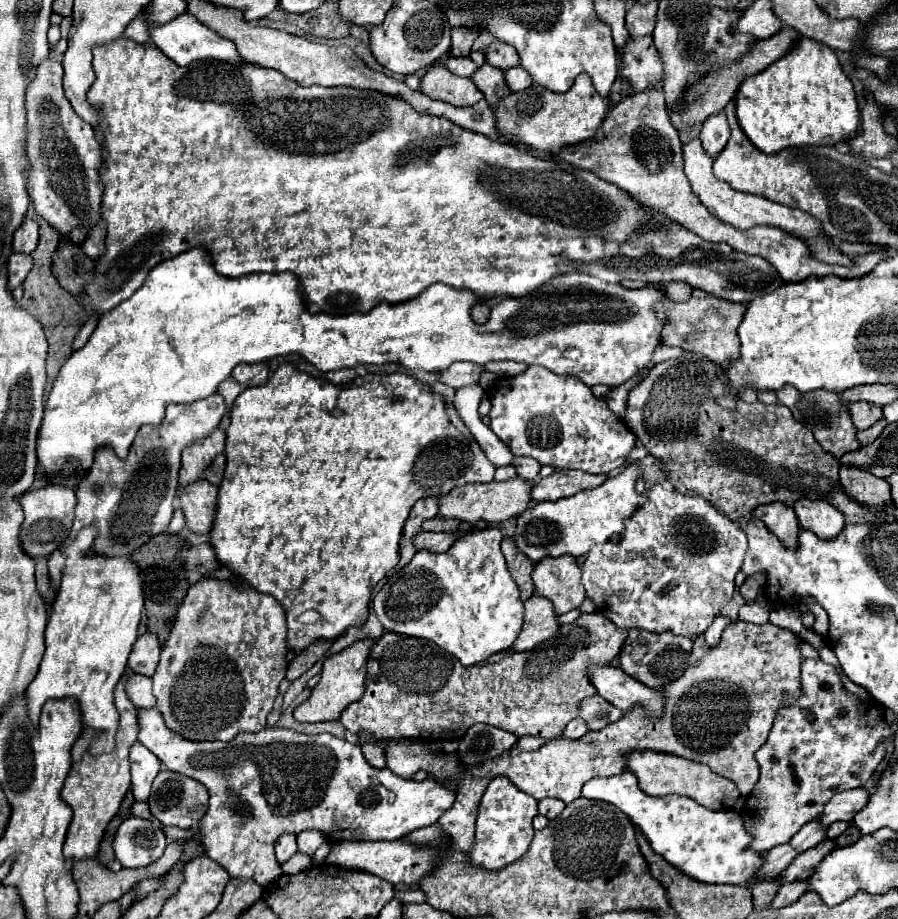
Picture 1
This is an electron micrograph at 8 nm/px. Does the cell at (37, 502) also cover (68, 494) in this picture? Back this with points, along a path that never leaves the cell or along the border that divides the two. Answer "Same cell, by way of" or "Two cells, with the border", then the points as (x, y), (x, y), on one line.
Same cell, by way of (52, 497)

